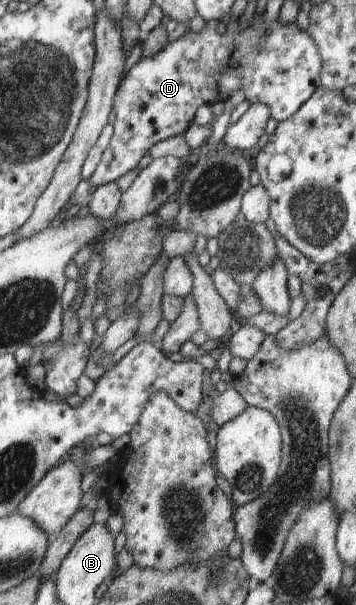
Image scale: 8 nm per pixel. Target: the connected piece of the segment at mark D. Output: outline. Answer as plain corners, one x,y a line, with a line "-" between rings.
226,16
225,20
220,22
227,23
227,30
224,34
219,34
216,29
218,21
211,21
206,23
207,26
201,32
194,33
192,31
186,32
179,40
175,42
168,43
167,46
162,50
157,56
153,58
145,58
142,56
140,62
135,64
133,68
126,74
125,78
122,78
118,91
116,92
114,101
114,112
116,112
116,120
114,120
113,125
113,136
110,140
108,149
104,152
100,163
98,164
97,170
92,174
89,179
91,183
92,190
100,187
101,185
106,185
109,182
116,182
121,176
124,176
127,172
137,168
140,160
144,156
149,154
150,148
160,141
166,140
167,138
172,138
178,136
179,134
185,134
185,131
193,124
195,113
201,104
209,104
216,102
226,101
236,90
243,89
245,91
245,100
252,103
261,103
267,105
270,108
271,118
278,121
287,120
292,117
296,112
316,93
316,90
320,87
320,70
321,70
321,59
318,53
318,48
315,43
310,39
307,32
300,31
295,22
289,25
282,25
278,20
272,27
266,27
262,18
255,21
254,26
251,26
252,21
249,26
243,31
238,32
237,28
240,21
232,21
231,16

